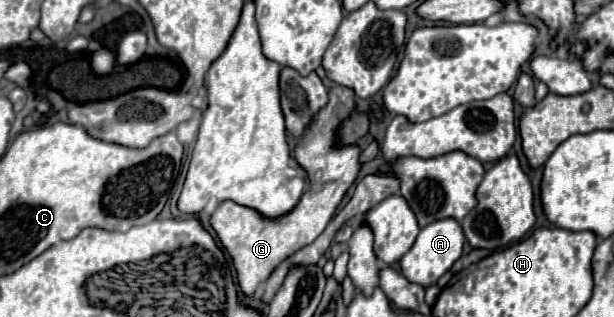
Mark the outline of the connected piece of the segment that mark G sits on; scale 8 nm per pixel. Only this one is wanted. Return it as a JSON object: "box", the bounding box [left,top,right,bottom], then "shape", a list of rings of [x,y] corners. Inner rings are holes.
{"box":[209,86,361,296],"shape":[[[343,86],[331,88],[327,106],[315,116],[313,124],[305,130],[303,140],[297,144],[295,158],[309,172],[311,184],[309,184],[309,190],[299,200],[299,204],[295,206],[295,210],[291,210],[283,218],[267,220],[259,216],[255,210],[237,206],[235,202],[227,200],[227,202],[221,202],[219,208],[213,212],[209,222],[219,236],[219,242],[223,244],[223,248],[229,252],[233,260],[237,282],[245,296],[253,296],[257,286],[263,284],[285,258],[289,258],[303,246],[311,244],[327,228],[345,192],[357,180],[357,174],[361,168],[359,148],[357,146],[349,146],[349,148],[335,146],[337,126],[343,118],[349,116],[353,106],[355,106],[353,90],[343,88]]]}

